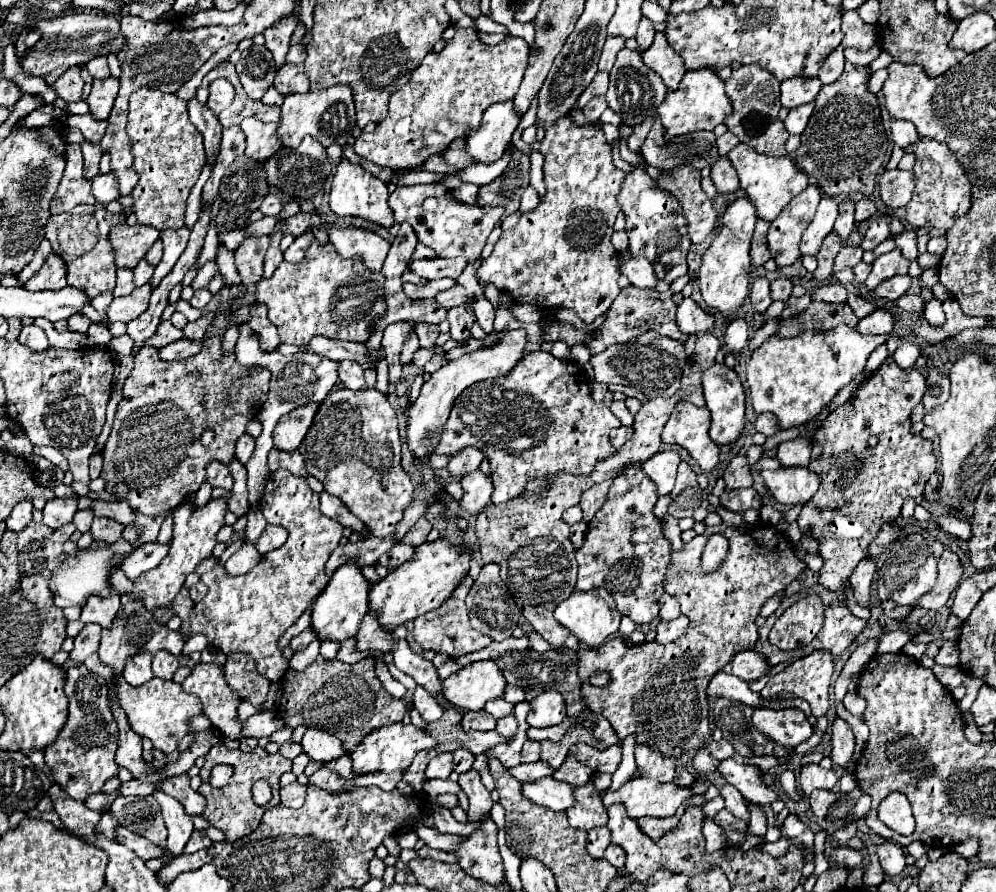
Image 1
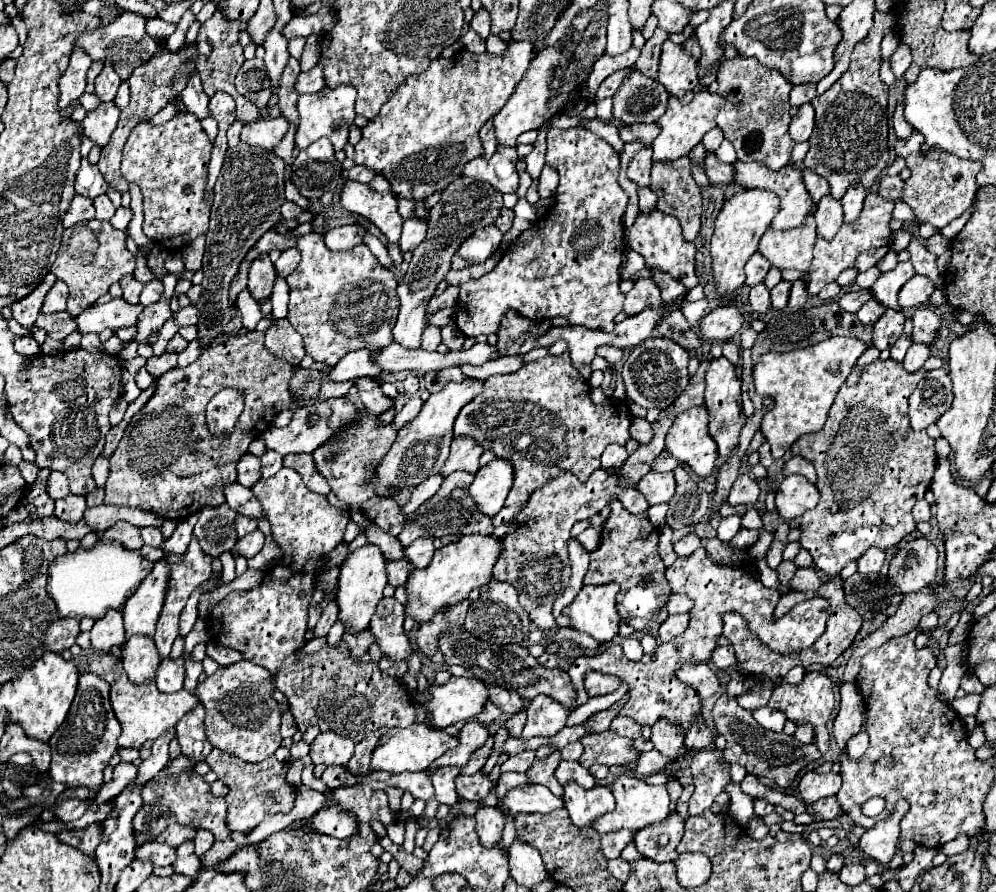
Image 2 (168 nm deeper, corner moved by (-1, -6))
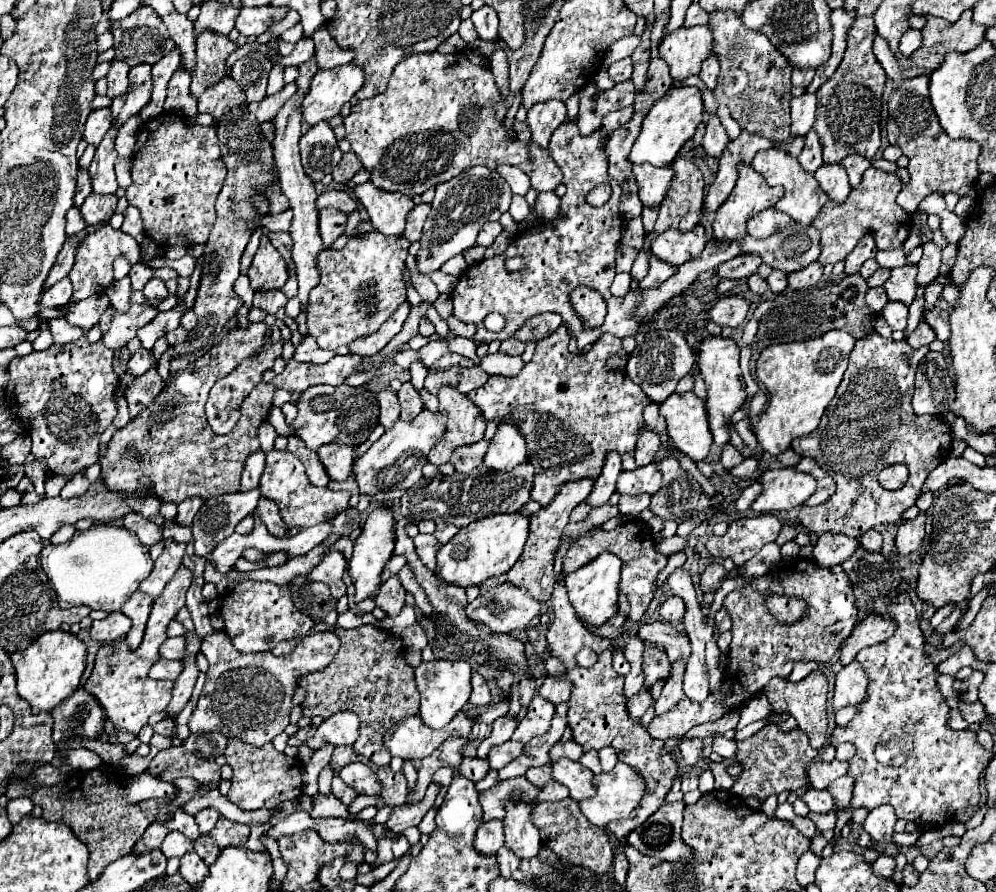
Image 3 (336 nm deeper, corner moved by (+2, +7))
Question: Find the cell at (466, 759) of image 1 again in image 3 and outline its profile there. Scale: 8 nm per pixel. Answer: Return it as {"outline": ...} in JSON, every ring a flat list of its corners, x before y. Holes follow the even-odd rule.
{"outline":[[503,716,503,718,497,718,493,722,493,732,479,744,477,748,477,758,487,758,489,750,493,746,499,746,503,742,507,742,511,738,511,734,515,732,515,726,517,726,517,720,515,718,509,718,509,716]]}

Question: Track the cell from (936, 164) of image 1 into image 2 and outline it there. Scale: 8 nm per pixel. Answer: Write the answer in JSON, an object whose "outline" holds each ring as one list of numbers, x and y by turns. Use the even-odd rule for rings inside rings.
{"outline":[[912,131,908,139,896,139,894,151,896,155,906,159,906,167,912,171,912,175,904,181,902,201,912,207,912,211,918,217,918,223,932,223,934,227,946,227,950,221,960,217,972,203,978,191,976,173,980,171,980,161,964,161,952,153,946,153,944,149,932,147,924,151,924,135,920,131]]}

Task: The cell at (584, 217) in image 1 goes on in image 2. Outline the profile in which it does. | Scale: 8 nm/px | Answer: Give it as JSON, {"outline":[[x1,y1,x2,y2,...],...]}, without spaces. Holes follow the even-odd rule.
{"outline":[[584,127,574,129,550,129,548,131,546,163,554,165,560,173,560,185,556,189,556,201,548,209,548,215,534,223,532,231,524,231,504,253,494,271,480,279,470,279,460,285,460,297,454,307,454,321,466,337,498,333,500,321,508,311,516,311,522,317,540,321,552,317,564,317,572,325,582,325,598,331,612,331,614,317,622,311,624,295,618,289,620,263,624,253,624,229,622,215,628,205,626,191,618,185,620,155,604,143,598,135]]}

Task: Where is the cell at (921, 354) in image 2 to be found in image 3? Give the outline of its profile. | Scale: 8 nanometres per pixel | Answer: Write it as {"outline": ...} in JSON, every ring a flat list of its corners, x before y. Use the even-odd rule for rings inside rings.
{"outline":[[921,322,921,324,909,334,909,338,907,338,907,342,909,342,911,348,929,346,933,340,935,340,935,332,933,332,925,322]]}

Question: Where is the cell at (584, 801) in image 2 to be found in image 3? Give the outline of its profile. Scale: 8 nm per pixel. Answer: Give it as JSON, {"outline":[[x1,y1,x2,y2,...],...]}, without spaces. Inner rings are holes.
{"outline":[[563,758,553,764,553,778,557,778,557,782,565,784,569,788,569,796,577,802,591,798,597,792,597,786,593,784,595,774,591,770,587,770,583,764,573,762,569,758]]}

